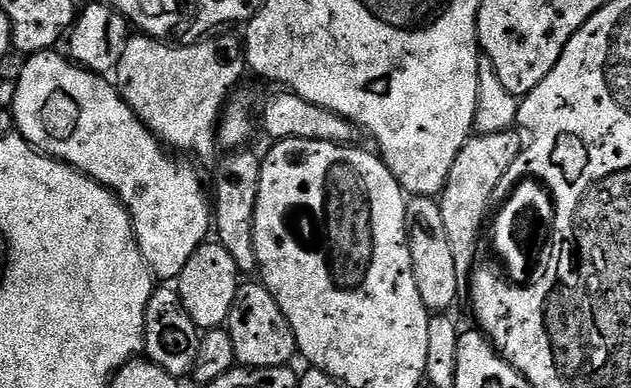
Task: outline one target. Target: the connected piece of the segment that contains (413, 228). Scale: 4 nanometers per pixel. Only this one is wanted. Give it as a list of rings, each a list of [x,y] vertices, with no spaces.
[[[414,196],[405,205],[405,231],[409,234],[409,249],[419,286],[419,298],[433,314],[445,314],[457,300],[459,281],[455,274],[455,258],[451,258],[451,242],[447,242],[447,226],[443,226],[440,203],[431,196]]]

